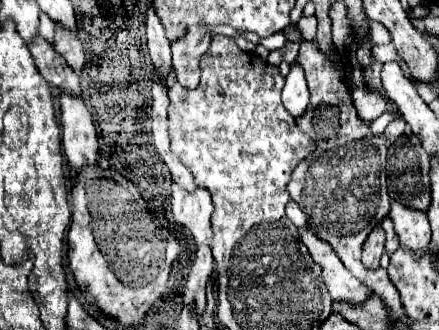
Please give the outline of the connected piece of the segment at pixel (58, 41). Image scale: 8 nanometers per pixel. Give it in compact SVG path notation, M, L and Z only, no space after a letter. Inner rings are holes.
M57 28L55 34L55 50L59 56L63 56L63 60L79 74L83 64L85 64L85 50L79 42L79 38L69 36L69 32L61 32L61 28Z

